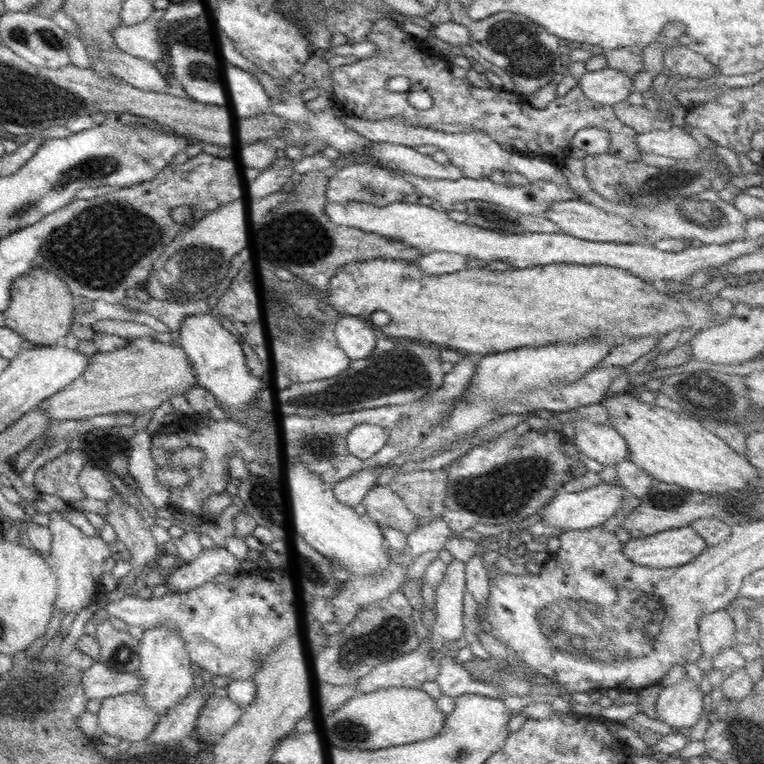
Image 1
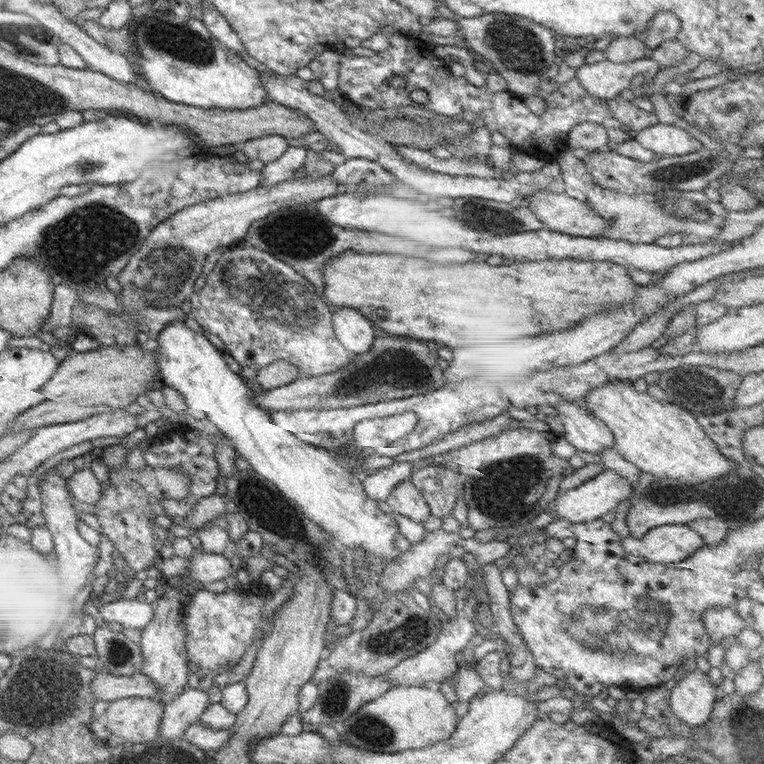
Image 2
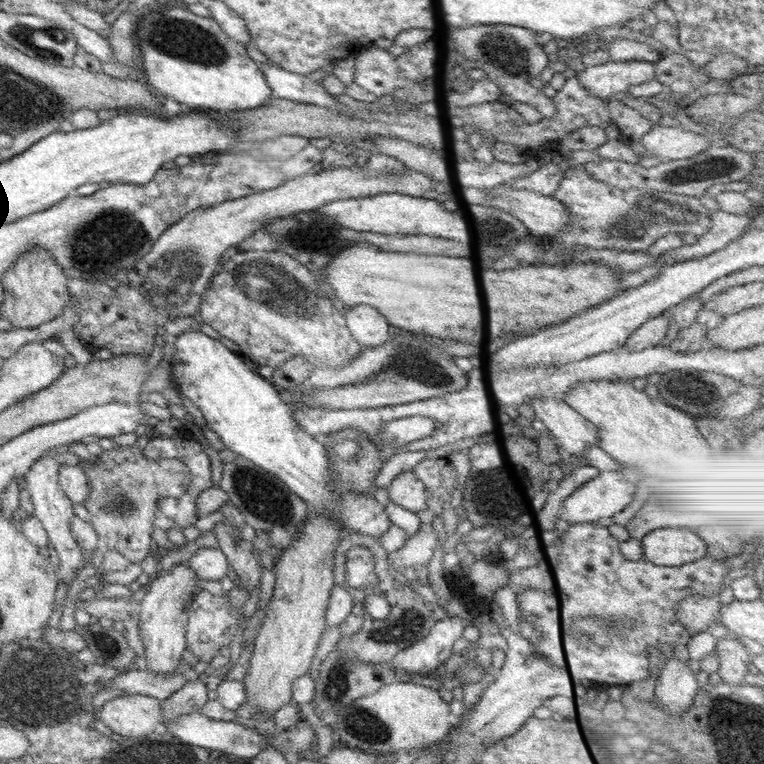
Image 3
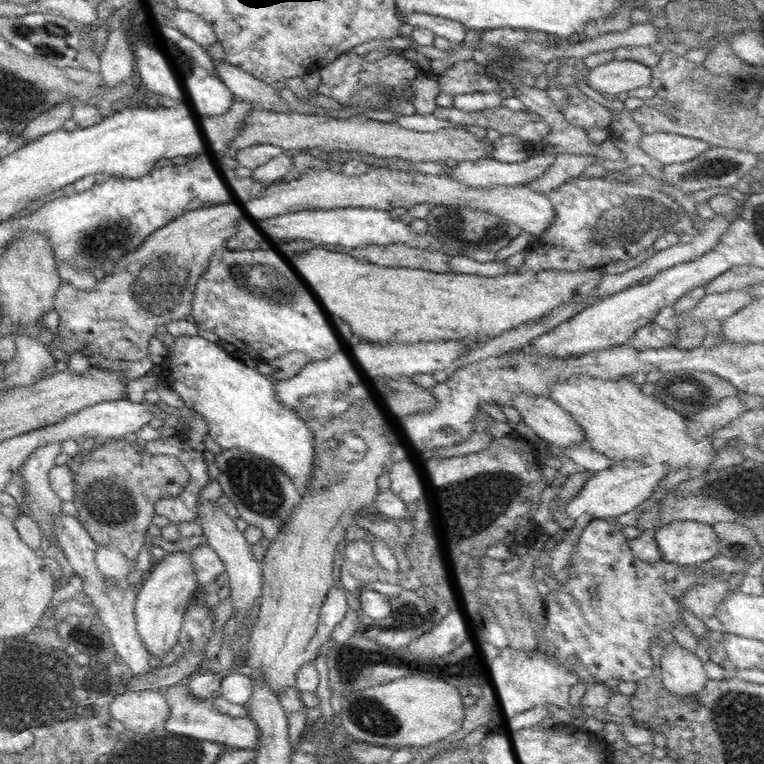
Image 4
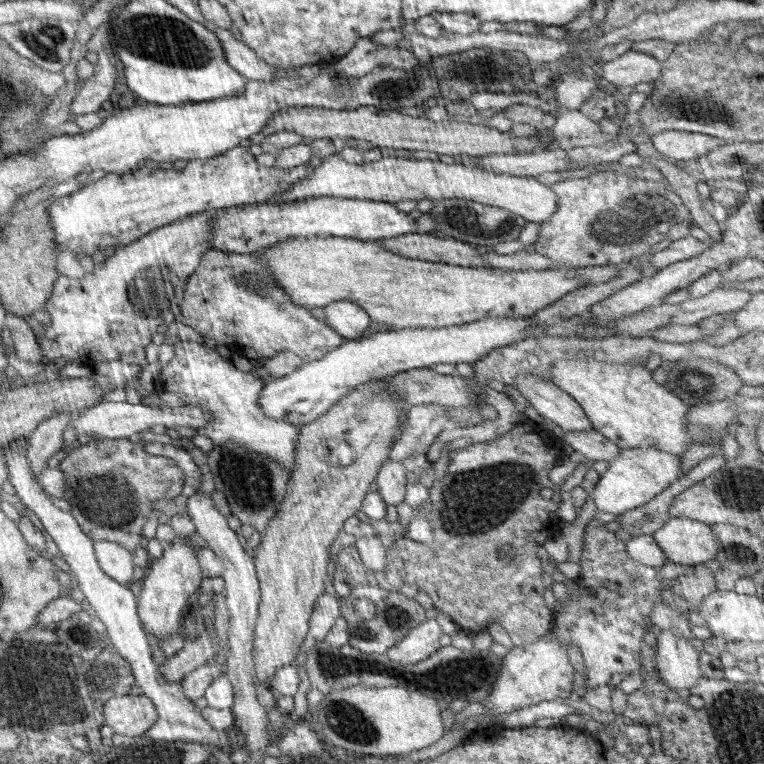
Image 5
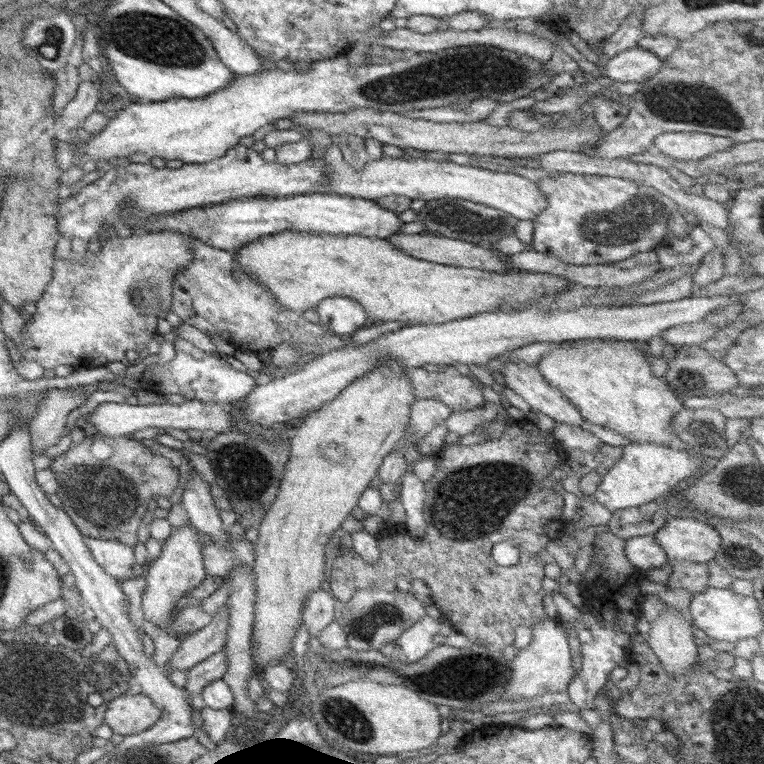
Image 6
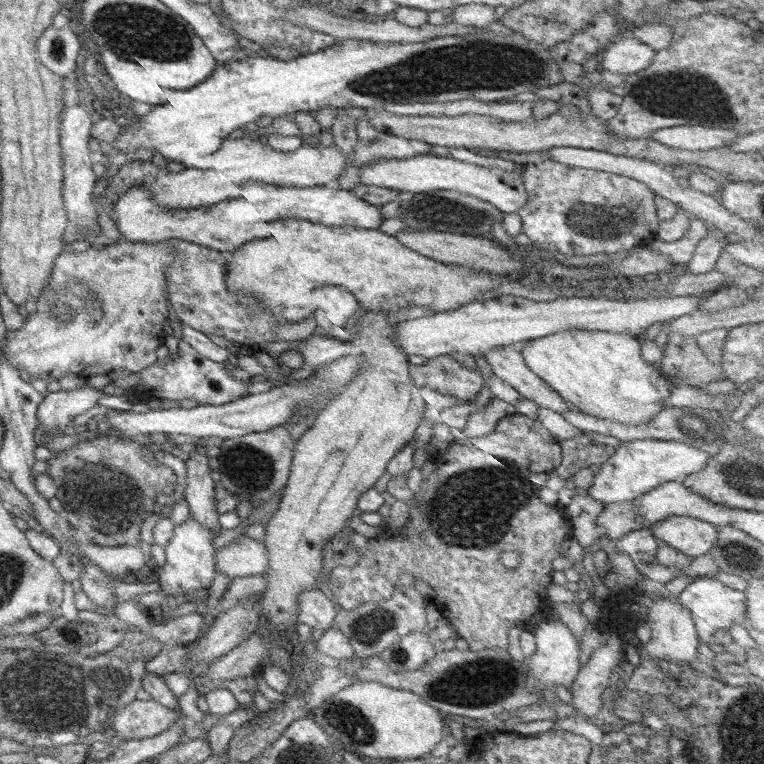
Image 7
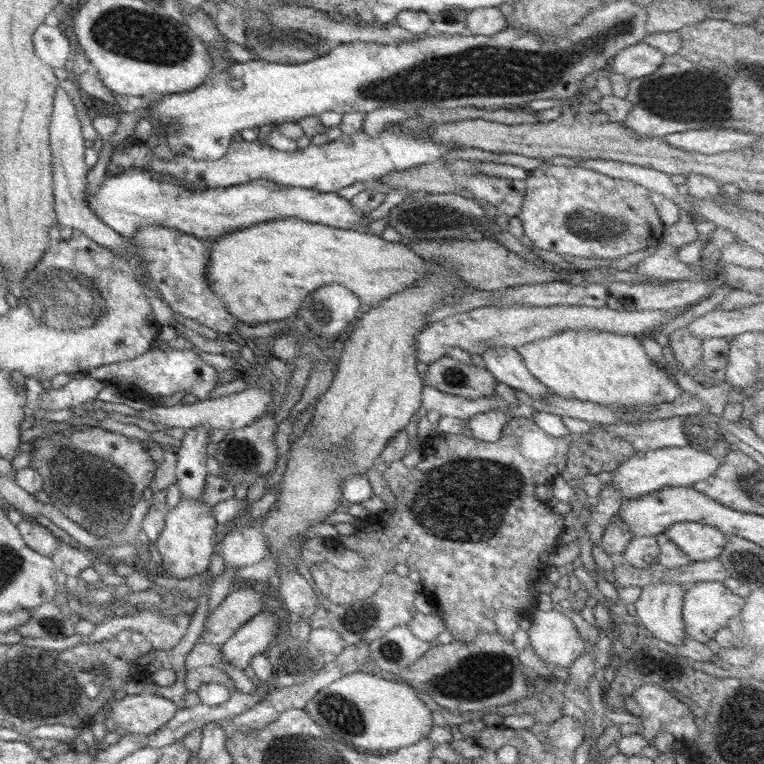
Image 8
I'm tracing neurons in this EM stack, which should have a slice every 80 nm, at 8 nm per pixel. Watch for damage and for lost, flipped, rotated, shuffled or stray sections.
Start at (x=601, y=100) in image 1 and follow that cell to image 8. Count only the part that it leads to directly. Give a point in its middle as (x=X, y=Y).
(x=638, y=60)

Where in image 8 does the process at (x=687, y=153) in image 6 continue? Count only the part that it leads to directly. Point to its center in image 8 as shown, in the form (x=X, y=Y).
(x=700, y=142)

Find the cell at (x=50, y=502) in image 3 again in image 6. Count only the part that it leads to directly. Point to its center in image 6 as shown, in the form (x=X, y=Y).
(x=48, y=425)

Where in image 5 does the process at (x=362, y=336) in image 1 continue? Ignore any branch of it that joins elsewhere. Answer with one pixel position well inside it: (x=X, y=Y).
(x=348, y=320)

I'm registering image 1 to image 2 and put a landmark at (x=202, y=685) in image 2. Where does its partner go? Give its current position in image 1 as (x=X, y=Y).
(x=205, y=680)

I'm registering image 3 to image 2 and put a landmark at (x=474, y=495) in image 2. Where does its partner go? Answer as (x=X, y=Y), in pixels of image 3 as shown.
(x=479, y=489)

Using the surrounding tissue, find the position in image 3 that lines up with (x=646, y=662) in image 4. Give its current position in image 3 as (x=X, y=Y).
(x=636, y=664)

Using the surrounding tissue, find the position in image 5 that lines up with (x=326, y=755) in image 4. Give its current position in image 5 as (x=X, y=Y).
(x=310, y=763)

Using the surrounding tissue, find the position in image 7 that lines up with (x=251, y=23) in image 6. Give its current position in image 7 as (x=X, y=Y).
(x=245, y=17)

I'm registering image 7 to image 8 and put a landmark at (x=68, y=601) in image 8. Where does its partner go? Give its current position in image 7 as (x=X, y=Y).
(x=74, y=607)

